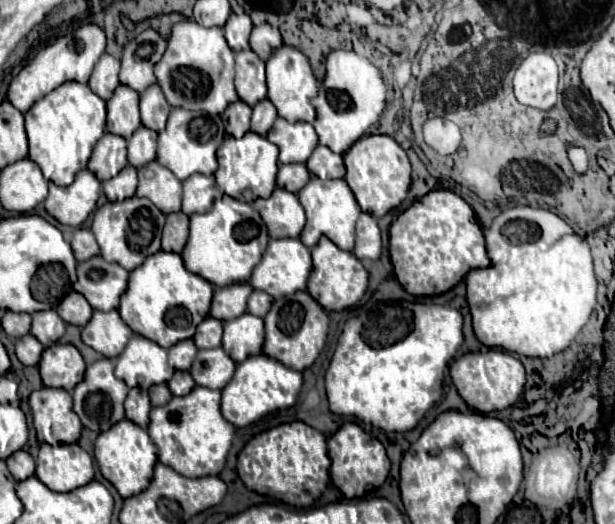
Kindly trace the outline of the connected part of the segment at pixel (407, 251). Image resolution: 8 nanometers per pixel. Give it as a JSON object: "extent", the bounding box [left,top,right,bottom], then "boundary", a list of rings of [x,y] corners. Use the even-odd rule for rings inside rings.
{"extent":[390,190,490,296],"boundary":[[[432,190],[404,210],[390,226],[390,258],[394,274],[406,292],[436,296],[448,292],[474,268],[490,264],[482,226],[474,210],[450,190]]]}

